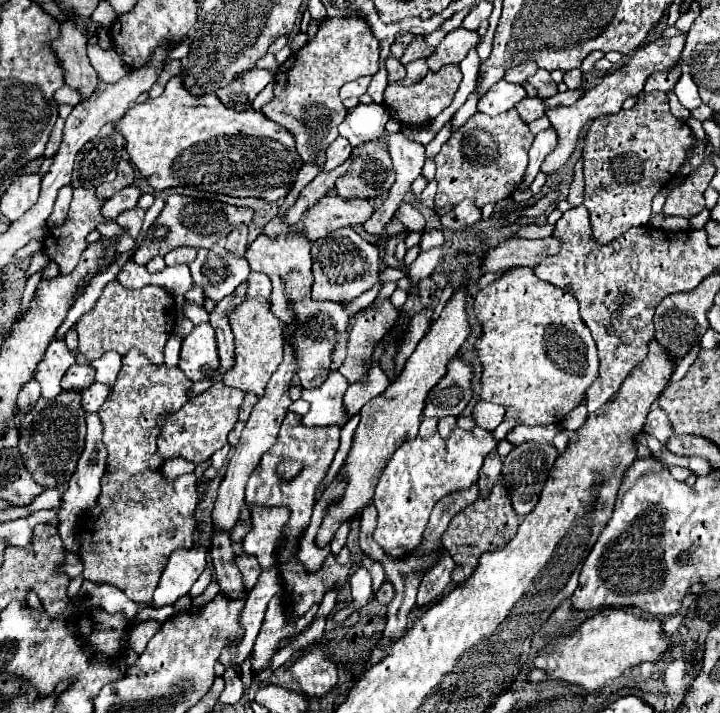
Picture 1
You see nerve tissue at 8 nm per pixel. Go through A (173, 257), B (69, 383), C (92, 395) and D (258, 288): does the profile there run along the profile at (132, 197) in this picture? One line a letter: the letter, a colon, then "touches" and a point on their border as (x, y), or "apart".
A: apart
B: apart
C: apart
D: apart

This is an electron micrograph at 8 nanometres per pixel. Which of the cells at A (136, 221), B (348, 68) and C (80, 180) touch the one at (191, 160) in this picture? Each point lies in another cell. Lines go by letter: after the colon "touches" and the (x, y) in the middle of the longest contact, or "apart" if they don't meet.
A: apart
B: touches (287, 131)
C: touches (120, 134)

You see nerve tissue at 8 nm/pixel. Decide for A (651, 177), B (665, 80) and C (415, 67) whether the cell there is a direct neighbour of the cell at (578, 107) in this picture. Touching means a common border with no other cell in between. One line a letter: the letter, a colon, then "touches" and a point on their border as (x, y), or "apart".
A: touches (606, 115)
B: touches (657, 71)
C: apart

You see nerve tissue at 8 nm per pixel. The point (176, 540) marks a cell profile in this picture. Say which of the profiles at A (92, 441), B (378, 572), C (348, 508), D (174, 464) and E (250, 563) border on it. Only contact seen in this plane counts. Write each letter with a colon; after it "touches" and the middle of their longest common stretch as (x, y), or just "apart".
A: touches (94, 505)
B: apart
C: apart
D: touches (175, 478)
E: apart

